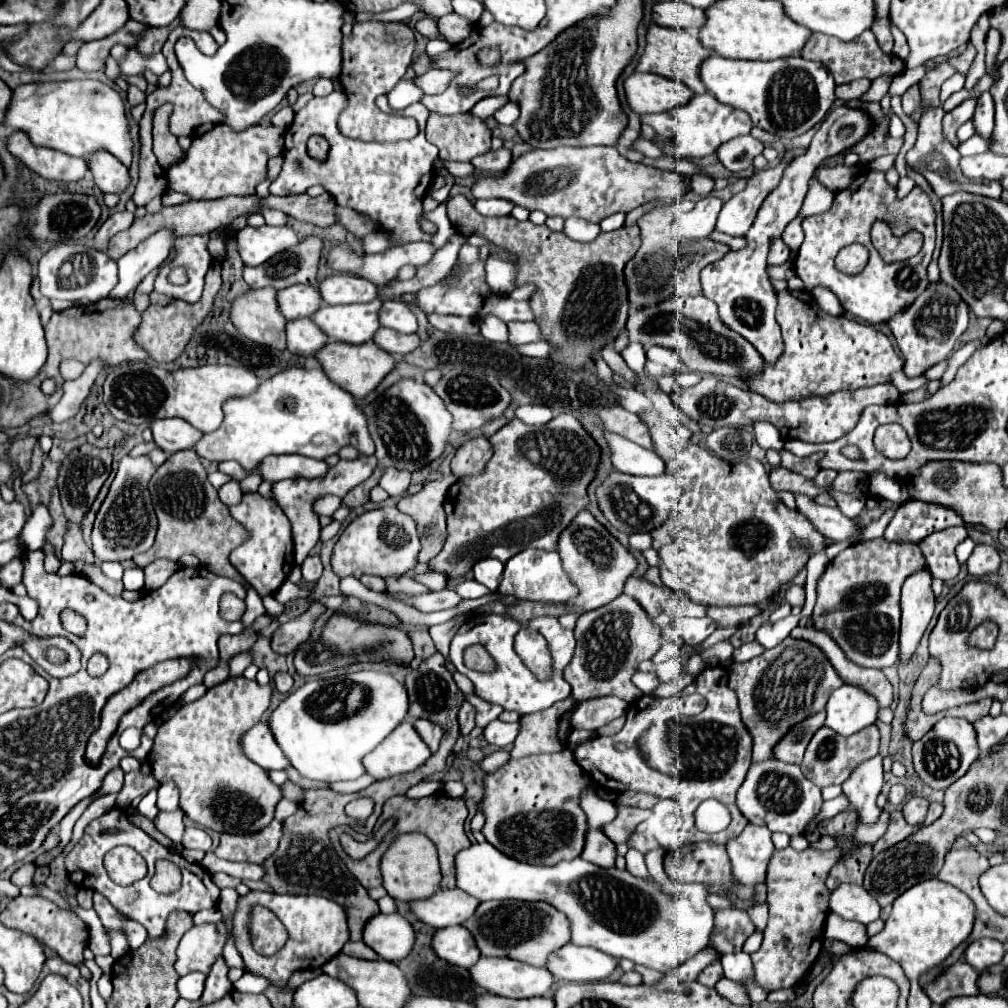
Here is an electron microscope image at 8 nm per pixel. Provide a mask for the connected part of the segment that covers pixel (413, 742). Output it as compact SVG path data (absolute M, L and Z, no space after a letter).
M403 721L403 727L397 727L371 755L367 755L365 761L365 767L367 767L367 773L377 777L377 779L387 779L387 777L393 777L393 775L399 775L399 773L409 773L409 771L415 771L417 767L421 767L427 759L431 757L431 749L427 747L427 743L419 737L419 733L415 731L413 723L411 721Z

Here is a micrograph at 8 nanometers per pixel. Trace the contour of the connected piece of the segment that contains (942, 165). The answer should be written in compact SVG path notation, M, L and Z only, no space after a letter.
M935 107L935 109L927 109L923 111L921 119L919 119L919 135L917 135L917 143L911 149L911 161L909 165L913 165L915 171L919 171L931 185L931 189L943 197L943 195L951 195L955 191L969 191L975 195L985 195L985 197L1001 197L1003 187L999 185L999 181L987 181L987 179L963 179L963 175L959 175L959 153L957 149L943 137L941 133L941 119L943 119L945 111L943 107Z

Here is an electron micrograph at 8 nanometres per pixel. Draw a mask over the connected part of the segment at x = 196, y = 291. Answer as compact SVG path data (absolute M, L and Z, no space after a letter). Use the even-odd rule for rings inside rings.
M209 233L177 237L173 243L175 257L169 261L167 267L163 267L159 271L159 275L155 279L155 291L165 293L165 295L173 295L173 297L183 299L187 303L199 301L199 297L203 293L203 285L205 285L205 275L207 275L209 265L213 261L213 257L207 251L207 243L209 243ZM177 265L183 265L189 269L187 271L187 275L189 275L187 285L177 287L167 281L167 271L171 271Z

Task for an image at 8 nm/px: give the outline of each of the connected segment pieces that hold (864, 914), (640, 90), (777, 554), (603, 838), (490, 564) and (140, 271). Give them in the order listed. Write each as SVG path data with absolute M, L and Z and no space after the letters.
M845 883L843 887L837 887L831 893L829 909L843 919L859 921L863 925L875 921L881 911L877 899L871 897L865 887L851 885L851 883Z
M633 73L625 79L625 93L631 109L639 115L675 109L693 97L687 85L655 73Z
M685 443L681 449L665 449L663 445L657 449L657 453L663 457L663 461L667 463L667 473L673 475L675 479L679 479L683 483L683 495L679 499L679 503L675 505L671 517L667 519L667 523L663 523L663 527L655 529L653 535L653 549L659 551L661 555L661 579L667 587L675 589L675 591L683 591L687 593L695 603L701 605L719 605L719 607L731 607L731 605L757 605L767 601L779 587L783 585L791 585L791 581L797 577L797 573L805 567L805 563L809 561L811 555L825 551L827 547L827 539L815 529L815 525L799 511L799 509L789 509L779 495L773 491L771 483L769 483L769 473L767 469L757 461L757 459L743 459L737 463L729 463L723 461L719 457L713 457L707 449L695 445L695 443Z
M589 829L585 835L585 849L581 853L583 859L599 865L599 867L613 867L615 865L615 843L601 831Z
M481 559L473 567L475 579L483 583L489 591L497 591L503 575L503 563L499 559Z
M157 231L155 235L151 235L151 239L145 239L139 247L117 259L119 283L109 297L119 301L127 299L127 295L135 291L143 277L157 269L169 257L173 239L175 235L171 235L171 231Z

